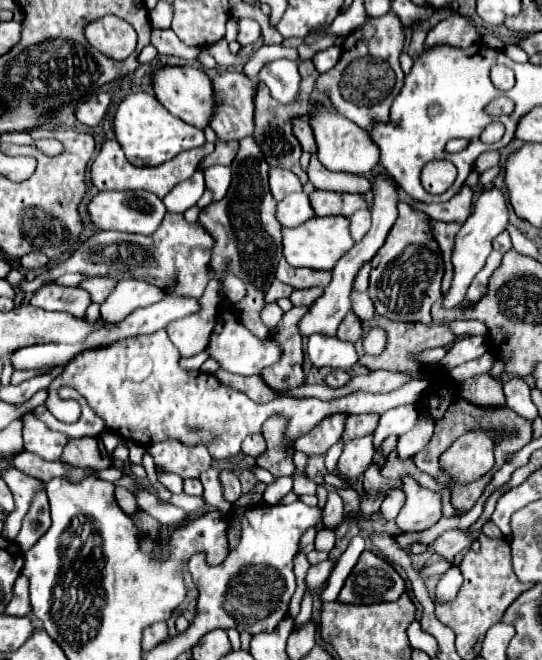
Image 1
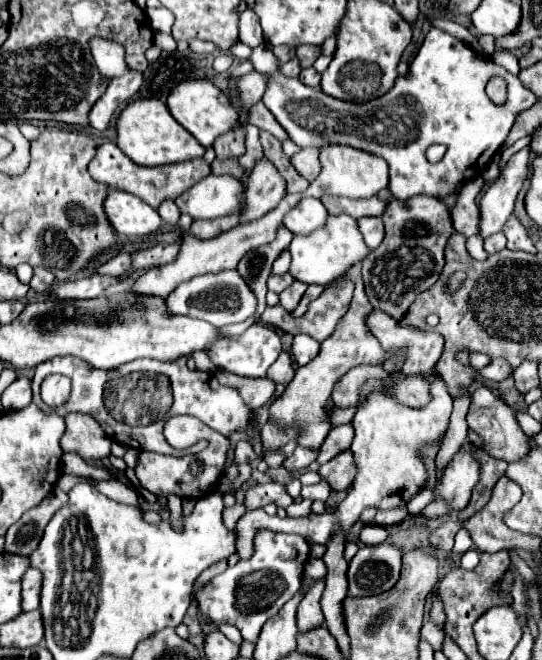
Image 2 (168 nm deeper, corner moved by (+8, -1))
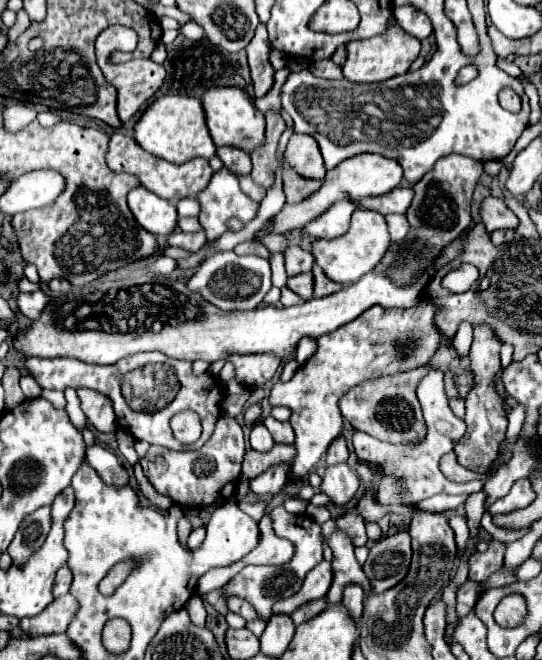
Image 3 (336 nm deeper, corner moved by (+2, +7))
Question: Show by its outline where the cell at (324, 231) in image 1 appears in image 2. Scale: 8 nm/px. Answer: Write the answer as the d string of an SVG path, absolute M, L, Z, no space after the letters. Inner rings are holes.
M330 216L326 226L322 226L320 230L312 232L312 234L294 234L288 252L292 256L292 264L290 264L290 274L306 284L330 284L332 280L336 280L338 276L342 276L350 266L358 264L360 260L364 260L364 256L368 254L368 248L362 240L362 234L358 232L356 220L352 216Z

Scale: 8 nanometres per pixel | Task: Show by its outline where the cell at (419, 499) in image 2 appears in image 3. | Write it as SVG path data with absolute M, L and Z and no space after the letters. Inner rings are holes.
M438 494L432 496L428 500L422 502L422 508L426 510L436 510L436 512L448 512L448 510L456 510L466 502L468 494L458 494L458 496L448 496L448 494Z

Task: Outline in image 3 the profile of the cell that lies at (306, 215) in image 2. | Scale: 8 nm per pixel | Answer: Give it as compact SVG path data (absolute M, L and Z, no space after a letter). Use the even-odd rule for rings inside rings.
M336 202L320 218L306 224L306 232L316 238L338 238L350 228L350 218L356 210L354 202Z

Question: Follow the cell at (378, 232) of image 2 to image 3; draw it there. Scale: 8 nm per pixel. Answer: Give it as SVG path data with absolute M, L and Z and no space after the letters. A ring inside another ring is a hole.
M390 214L390 216L386 216L386 222L388 222L388 230L390 230L392 240L394 242L404 242L406 236L408 236L408 230L410 230L410 224L408 224L406 216Z

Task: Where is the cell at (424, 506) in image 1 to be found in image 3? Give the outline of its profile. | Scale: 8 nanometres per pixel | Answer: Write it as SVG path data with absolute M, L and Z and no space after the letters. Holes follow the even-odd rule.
M476 324L474 326L474 340L470 346L470 372L474 376L474 386L470 388L470 392L466 394L466 434L462 436L462 440L456 444L456 456L458 462L474 472L488 472L492 460L498 454L498 446L504 440L504 432L508 426L506 420L506 408L504 408L504 400L500 398L500 394L496 392L494 386L494 376L500 372L500 348L502 348L502 340L490 330L490 326L486 324Z

